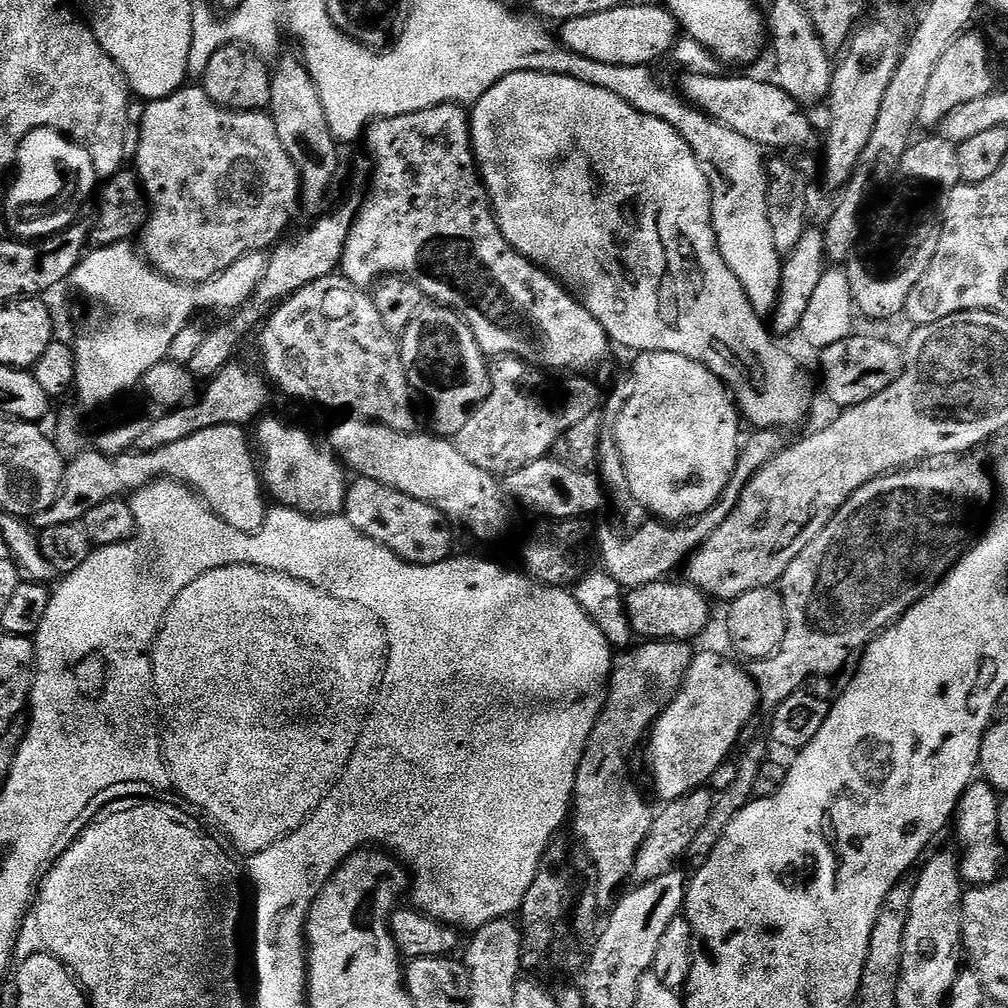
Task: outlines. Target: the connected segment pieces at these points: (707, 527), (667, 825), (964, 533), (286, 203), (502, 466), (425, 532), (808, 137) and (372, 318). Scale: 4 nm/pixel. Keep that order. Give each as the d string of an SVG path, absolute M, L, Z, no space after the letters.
M762 428L751 434L753 436L749 440L747 437L743 441L734 474L726 490L722 490L722 498L717 504L710 506L706 514L673 524L648 518L645 519L645 524L640 524L629 532L623 532L620 528L604 528L600 532L599 567L608 572L610 578L614 578L614 582L618 582L625 590L650 586L650 582L669 579L675 573L672 571L679 564L681 567L689 556L693 556L703 546L706 538L710 538L710 534L714 534L714 530L718 530L718 526L722 526L722 522L730 518L730 513L734 506L738 506L738 498L742 498L742 490L746 490L750 478L754 478L754 474L758 474L758 470L762 470L762 466L766 466L770 458L777 456L786 447L785 433L775 428Z
M707 787L696 788L677 800L669 800L663 805L664 809L657 811L652 817L650 834L646 834L646 842L636 855L631 879L636 884L645 884L662 874L673 871L676 864L688 855L688 847L694 842L694 837L706 826L706 818L710 818L710 810L714 810L715 795Z
M968 454L963 458L953 459L951 462L944 462L941 468L924 468L928 466L912 466L907 470L897 470L889 472L887 476L880 476L876 480L866 482L855 494L850 497L834 514L834 518L830 518L830 522L826 522L826 530L822 530L822 534L818 534L818 538L814 538L814 542L810 542L810 546L806 546L806 550L802 550L802 554L798 554L798 558L794 558L794 562L790 562L790 566L786 566L786 574L782 574L778 585L780 597L784 600L784 605L788 611L788 625L786 626L786 638L782 638L782 646L780 650L772 656L767 656L765 660L753 660L750 664L752 680L755 681L756 687L760 689L761 705L768 710L774 710L782 702L786 702L786 698L790 698L790 694L794 694L802 685L821 674L833 674L832 672L840 672L848 664L848 659L852 655L863 653L864 649L876 639L880 633L896 623L900 617L906 614L906 610L914 607L927 592L931 592L941 580L944 579L946 573L953 568L957 560L964 555L969 547L968 531L972 528L972 519L976 516L976 511L987 502L994 492L994 482L990 477L990 472L984 469L982 461L976 457L976 454Z
M200 86L179 88L177 92L166 98L147 101L143 107L144 113L140 116L140 137L136 140L134 171L137 178L140 179L140 187L144 189L144 195L148 197L150 205L148 221L144 223L144 230L138 237L138 248L144 259L166 278L177 280L180 284L201 284L222 274L222 270L230 270L230 266L234 266L234 262L238 262L238 258L248 256L251 252L267 253L285 235L283 232L287 230L288 223L295 218L296 211L302 208L302 189L298 166L294 166L294 158L290 158L290 154L286 154L286 150L278 138L278 126L274 126L271 115L267 111L232 112L228 108L215 104Z
M506 356L497 359L491 365L490 375L492 377L492 388L488 397L474 409L466 426L454 438L456 449L478 466L478 470L488 472L497 478L503 478L522 470L522 466L530 466L530 462L538 462L545 459L553 451L558 438L574 426L574 422L582 422L582 418L593 415L601 407L602 392L596 389L592 378L585 378L576 374L565 388L559 388L547 380L541 369L526 363L514 356Z
M356 476L349 483L342 514L354 530L389 548L407 564L437 564L453 555L454 528L447 516L443 516L432 504L418 502L418 498L410 498L410 494L402 494L370 478Z
M687 73L680 77L682 78L680 84L678 83L678 91L688 103L694 105L699 112L706 113L710 118L714 118L720 124L734 130L734 134L742 134L742 138L750 138L750 142L754 142L762 150L777 148L780 151L777 153L788 154L791 148L797 148L797 153L804 154L812 150L808 148L815 146L816 128L812 125L811 118L804 113L807 111L771 79L768 81L759 80L756 76L726 76L726 74L707 76L696 73Z
M333 274L322 278L318 282L310 282L305 288L300 288L295 294L288 297L287 300L275 305L271 309L272 317L263 321L260 332L260 360L264 363L264 372L270 379L276 380L276 384L288 396L293 396L296 400L313 400L316 404L321 404L324 408L345 408L345 413L361 420L370 420L390 430L399 432L421 431L420 423L426 420L426 404L423 399L420 400L412 387L410 378L406 374L406 366L402 362L400 345L397 337L393 336L390 330L386 330L386 322L382 322L382 314L378 310L375 299L365 289L354 286L342 274Z

